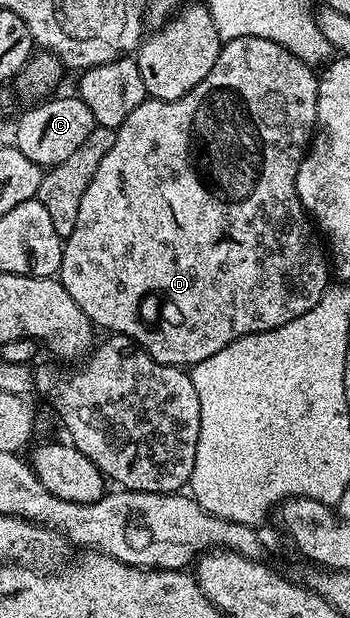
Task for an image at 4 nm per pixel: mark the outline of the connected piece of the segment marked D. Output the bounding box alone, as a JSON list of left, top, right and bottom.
[60,36,331,368]

